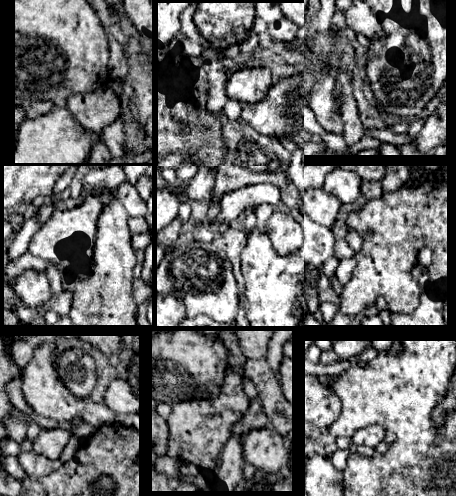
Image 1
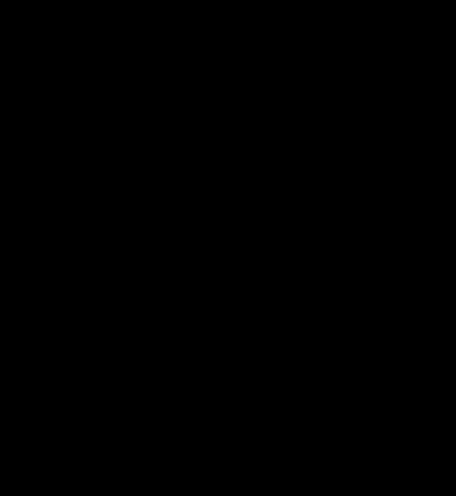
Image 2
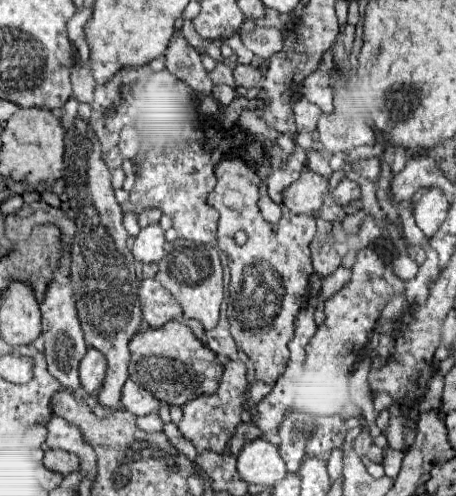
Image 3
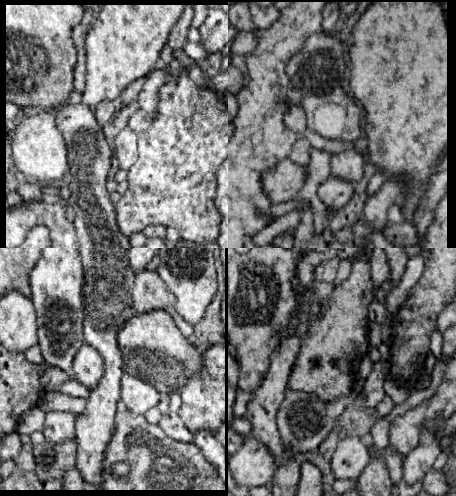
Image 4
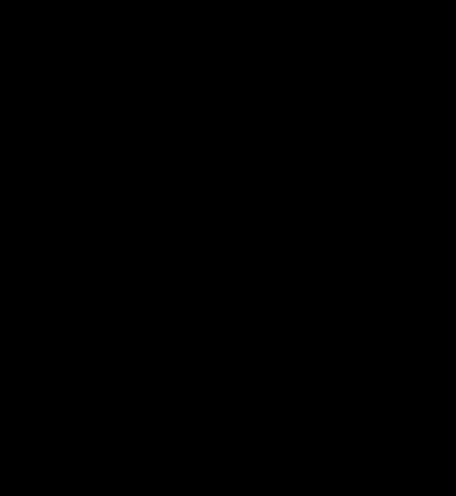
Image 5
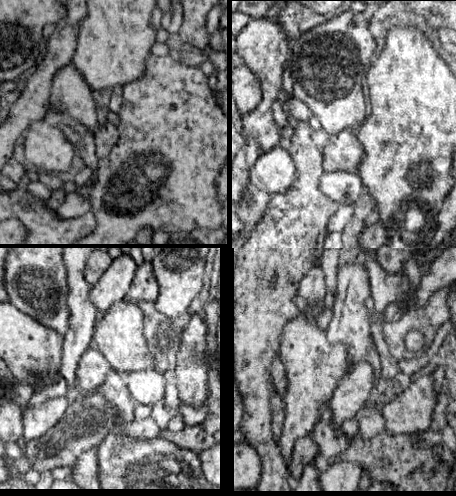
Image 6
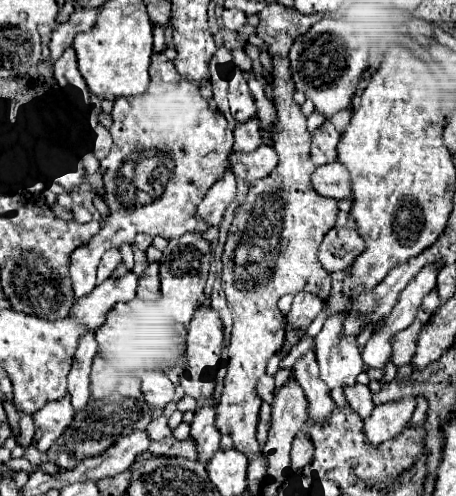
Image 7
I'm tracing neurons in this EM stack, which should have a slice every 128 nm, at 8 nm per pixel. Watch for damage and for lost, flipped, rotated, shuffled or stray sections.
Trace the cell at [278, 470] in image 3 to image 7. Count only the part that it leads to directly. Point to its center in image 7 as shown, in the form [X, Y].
[229, 469]

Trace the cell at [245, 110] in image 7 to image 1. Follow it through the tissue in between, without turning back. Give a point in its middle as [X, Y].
[245, 85]

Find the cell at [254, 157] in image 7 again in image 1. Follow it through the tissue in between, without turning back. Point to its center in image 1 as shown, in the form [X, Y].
[322, 206]

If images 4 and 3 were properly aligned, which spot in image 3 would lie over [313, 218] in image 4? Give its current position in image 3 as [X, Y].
[322, 216]

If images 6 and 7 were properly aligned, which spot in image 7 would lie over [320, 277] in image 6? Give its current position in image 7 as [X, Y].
[314, 282]

